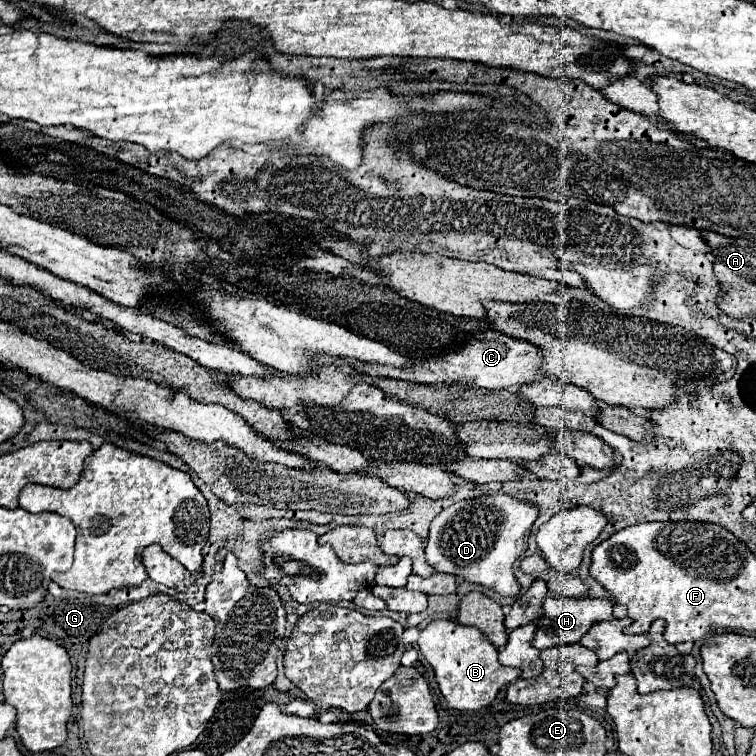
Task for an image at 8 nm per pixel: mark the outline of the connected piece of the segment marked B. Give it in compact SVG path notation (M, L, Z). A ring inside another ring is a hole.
M447 619L431 621L419 637L419 649L425 661L433 667L435 679L447 705L455 711L479 711L487 707L503 685L509 685L521 677L515 667L503 667L497 661L497 649L487 643L479 629L459 625Z

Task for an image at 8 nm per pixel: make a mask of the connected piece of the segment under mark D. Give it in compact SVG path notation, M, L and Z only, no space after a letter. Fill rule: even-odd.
M497 493L479 499L465 499L443 509L431 523L425 559L439 573L451 573L463 581L483 585L499 595L513 597L519 583L513 575L513 563L525 553L531 527L537 519L537 507Z

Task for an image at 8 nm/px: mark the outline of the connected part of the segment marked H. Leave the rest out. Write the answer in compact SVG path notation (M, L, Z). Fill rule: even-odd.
M545 597L543 601L543 615L535 621L537 633L531 641L533 647L537 649L547 649L555 645L567 645L567 643L577 643L595 623L609 621L613 619L613 603L607 599L591 599L591 597Z

